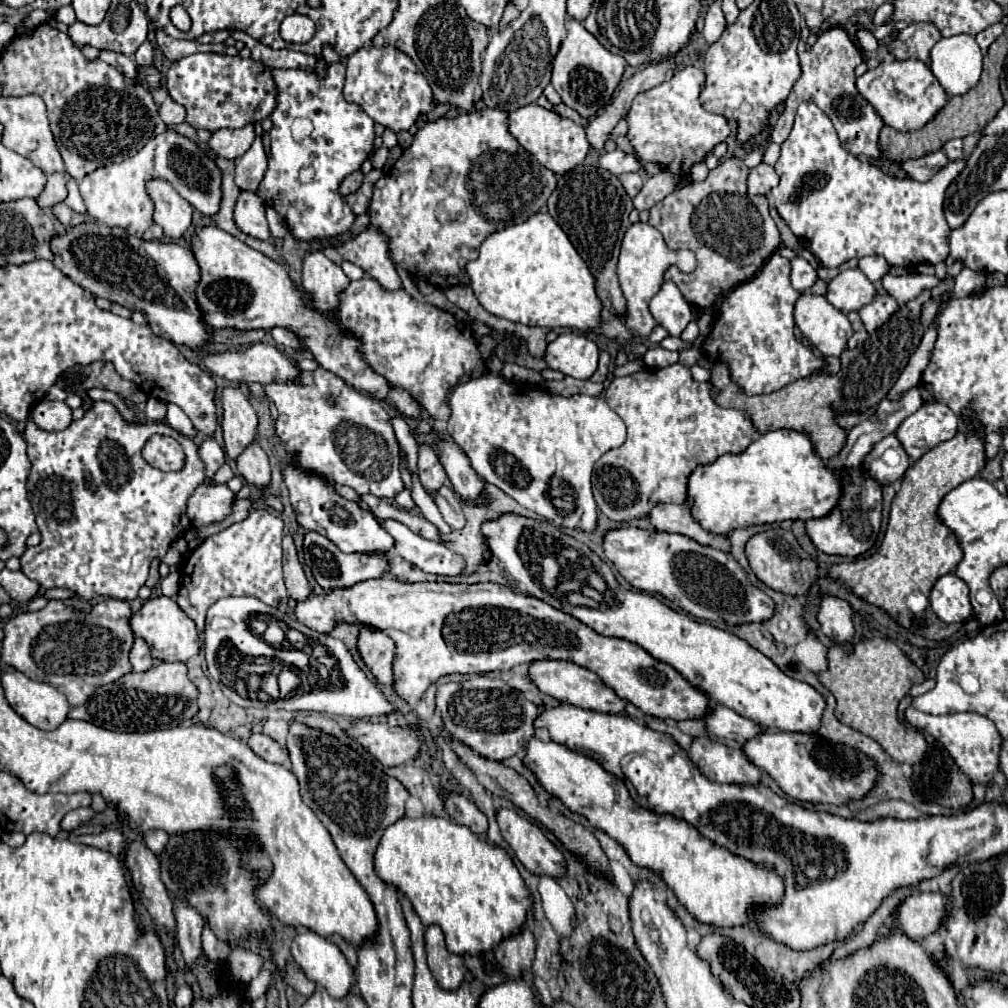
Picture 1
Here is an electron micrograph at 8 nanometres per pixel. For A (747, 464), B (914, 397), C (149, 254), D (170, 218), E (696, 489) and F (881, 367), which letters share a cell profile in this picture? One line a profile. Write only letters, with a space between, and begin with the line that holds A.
A E
B
C
D
F

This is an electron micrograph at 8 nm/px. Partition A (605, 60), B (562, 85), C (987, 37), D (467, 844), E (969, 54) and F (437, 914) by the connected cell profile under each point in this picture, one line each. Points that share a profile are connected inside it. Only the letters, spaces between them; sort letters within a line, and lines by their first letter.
A B
C
D F
E

